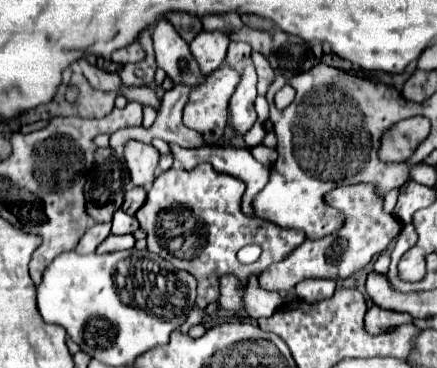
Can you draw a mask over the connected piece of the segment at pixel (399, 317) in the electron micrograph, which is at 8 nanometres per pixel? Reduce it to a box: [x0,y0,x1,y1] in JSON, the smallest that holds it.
[366,305,412,335]

